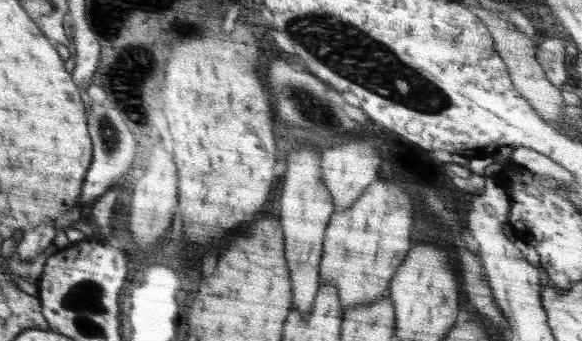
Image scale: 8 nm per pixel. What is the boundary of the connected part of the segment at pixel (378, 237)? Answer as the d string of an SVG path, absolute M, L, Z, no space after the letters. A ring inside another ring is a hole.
M377 180L367 185L349 207L335 211L325 229L320 260L320 285L335 283L341 309L367 305L385 296L391 279L411 249L415 216L413 196L393 182Z

